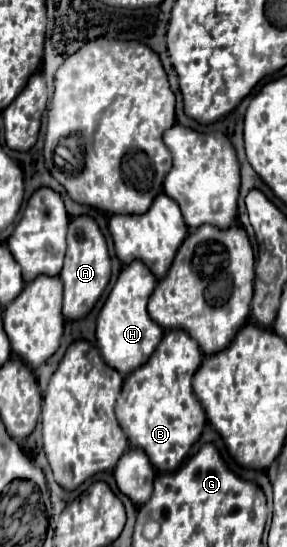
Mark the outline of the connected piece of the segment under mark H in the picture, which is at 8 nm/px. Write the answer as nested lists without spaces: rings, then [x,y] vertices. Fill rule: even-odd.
[[[134,260],[126,264],[118,274],[118,280],[112,292],[108,294],[102,310],[98,312],[96,346],[102,358],[110,362],[110,366],[114,366],[122,376],[142,366],[142,362],[146,362],[146,358],[150,358],[150,354],[154,352],[154,346],[158,346],[158,342],[162,340],[162,334],[164,334],[162,326],[158,326],[146,310],[146,302],[156,282],[158,282],[156,276],[148,270],[148,266],[142,260]]]

